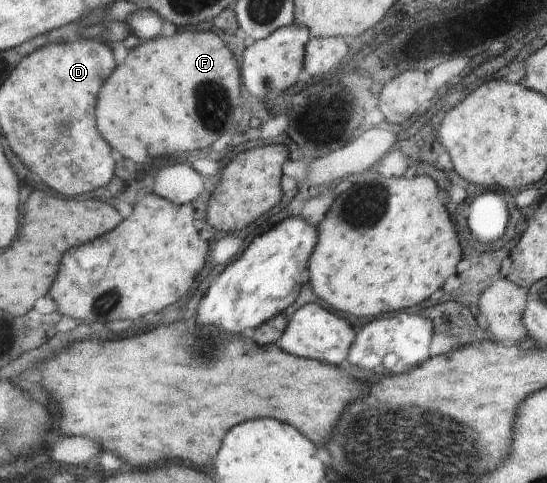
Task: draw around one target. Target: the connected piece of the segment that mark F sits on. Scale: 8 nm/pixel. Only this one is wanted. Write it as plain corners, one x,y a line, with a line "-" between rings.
177,31
171,36
160,36
156,39
145,40
142,44
128,50
128,55
124,59
124,63
120,63
114,73
108,77
108,81
102,85
100,95
98,95
98,105
96,105
96,121
98,121
98,129
102,133
102,137
106,139
116,151
120,151
124,157
133,162
144,164
158,159
162,153
166,151
196,151
196,149
206,149
216,143
218,137
222,137
224,133
234,130
236,123
236,110
245,106
245,102
240,96
240,78
241,71
238,69
238,64
234,55
228,48
228,44
219,36
209,31

